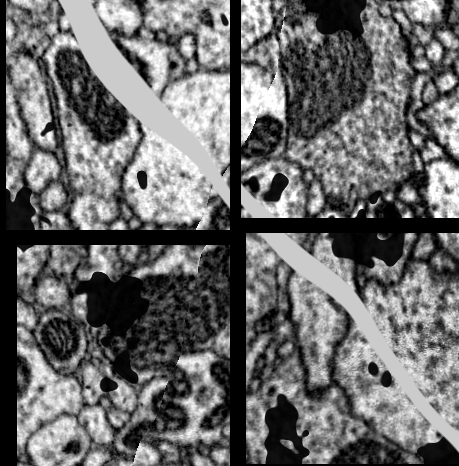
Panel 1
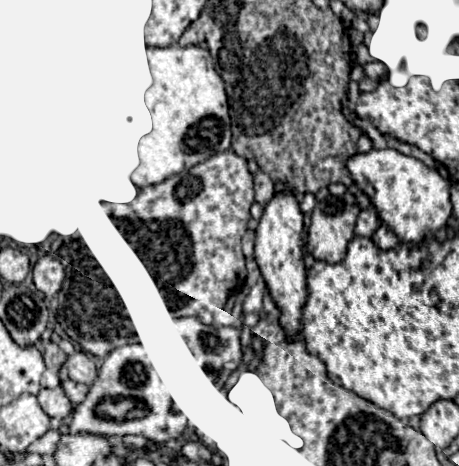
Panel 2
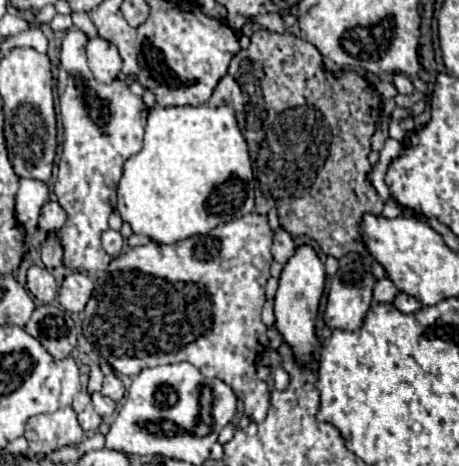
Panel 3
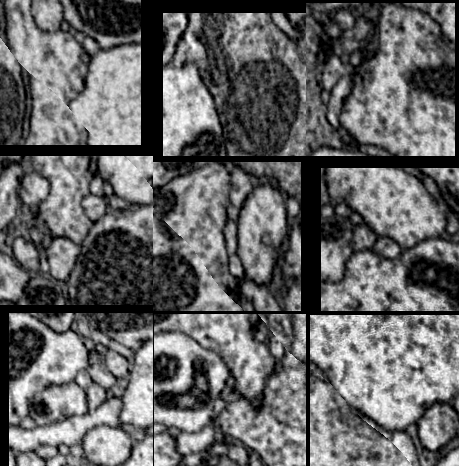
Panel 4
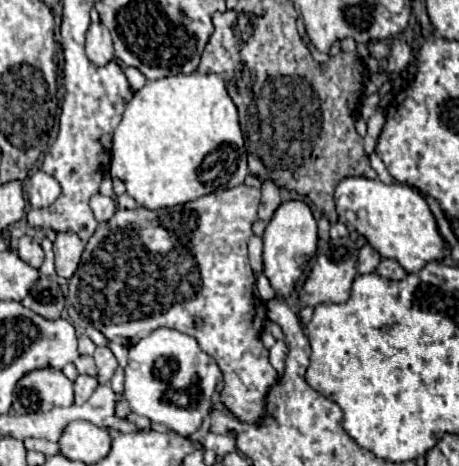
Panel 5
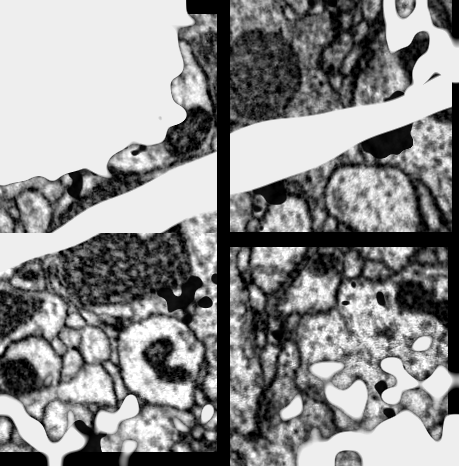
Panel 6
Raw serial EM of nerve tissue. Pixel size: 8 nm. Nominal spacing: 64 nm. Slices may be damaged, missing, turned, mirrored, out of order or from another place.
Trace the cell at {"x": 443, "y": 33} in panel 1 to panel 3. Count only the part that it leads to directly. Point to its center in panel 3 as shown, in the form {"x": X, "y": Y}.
{"x": 403, "y": 86}

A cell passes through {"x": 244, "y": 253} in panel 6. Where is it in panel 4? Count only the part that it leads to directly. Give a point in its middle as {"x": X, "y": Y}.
{"x": 231, "y": 232}

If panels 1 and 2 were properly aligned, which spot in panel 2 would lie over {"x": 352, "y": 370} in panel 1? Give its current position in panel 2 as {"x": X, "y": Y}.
{"x": 320, "y": 335}

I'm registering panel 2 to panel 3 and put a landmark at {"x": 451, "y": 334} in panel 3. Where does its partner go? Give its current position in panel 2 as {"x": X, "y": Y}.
{"x": 421, "y": 272}

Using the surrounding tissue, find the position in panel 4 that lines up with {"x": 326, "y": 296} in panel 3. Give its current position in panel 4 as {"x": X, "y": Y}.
{"x": 290, "y": 240}

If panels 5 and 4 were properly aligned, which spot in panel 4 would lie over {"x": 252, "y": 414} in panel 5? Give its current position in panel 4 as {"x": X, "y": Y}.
{"x": 258, "y": 409}

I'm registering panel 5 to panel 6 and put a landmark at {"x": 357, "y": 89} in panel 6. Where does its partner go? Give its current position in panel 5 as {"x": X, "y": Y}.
{"x": 381, "y": 134}

